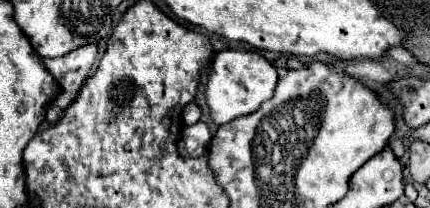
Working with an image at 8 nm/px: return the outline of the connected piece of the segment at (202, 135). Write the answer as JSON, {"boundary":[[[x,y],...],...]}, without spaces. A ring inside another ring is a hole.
{"boundary":[[[199,121],[199,123],[183,129],[183,137],[179,141],[179,153],[187,155],[187,157],[199,157],[207,151],[209,141],[211,141],[209,125]]]}

